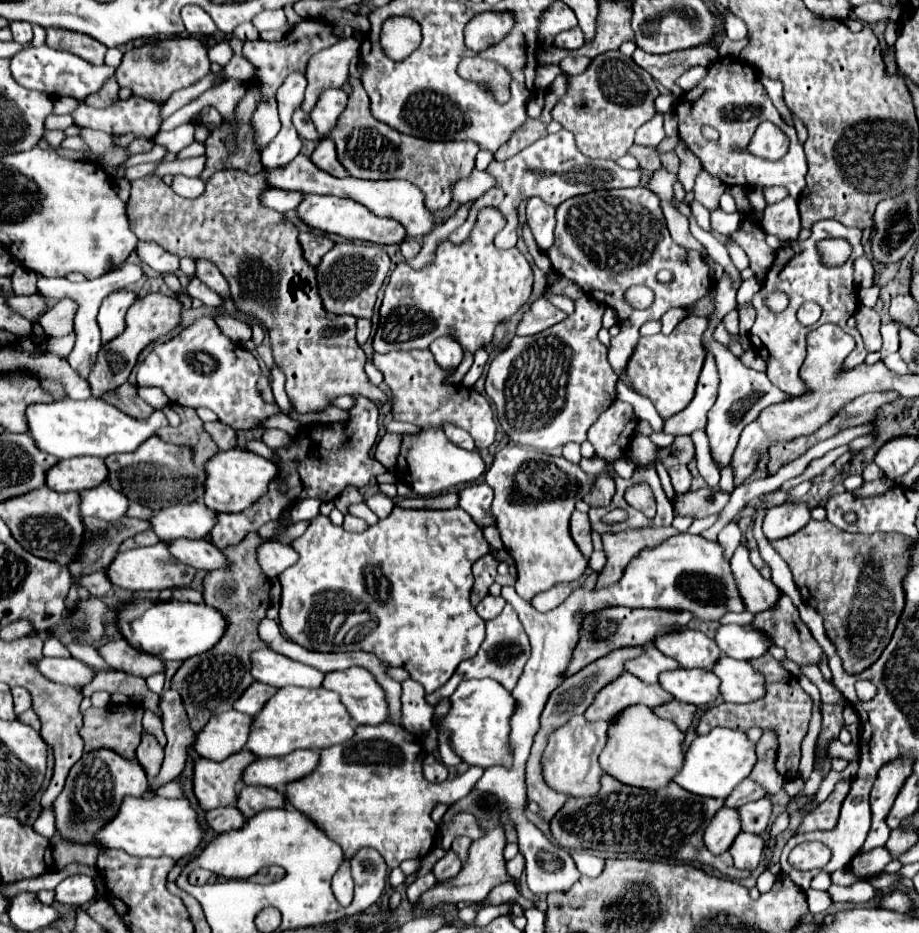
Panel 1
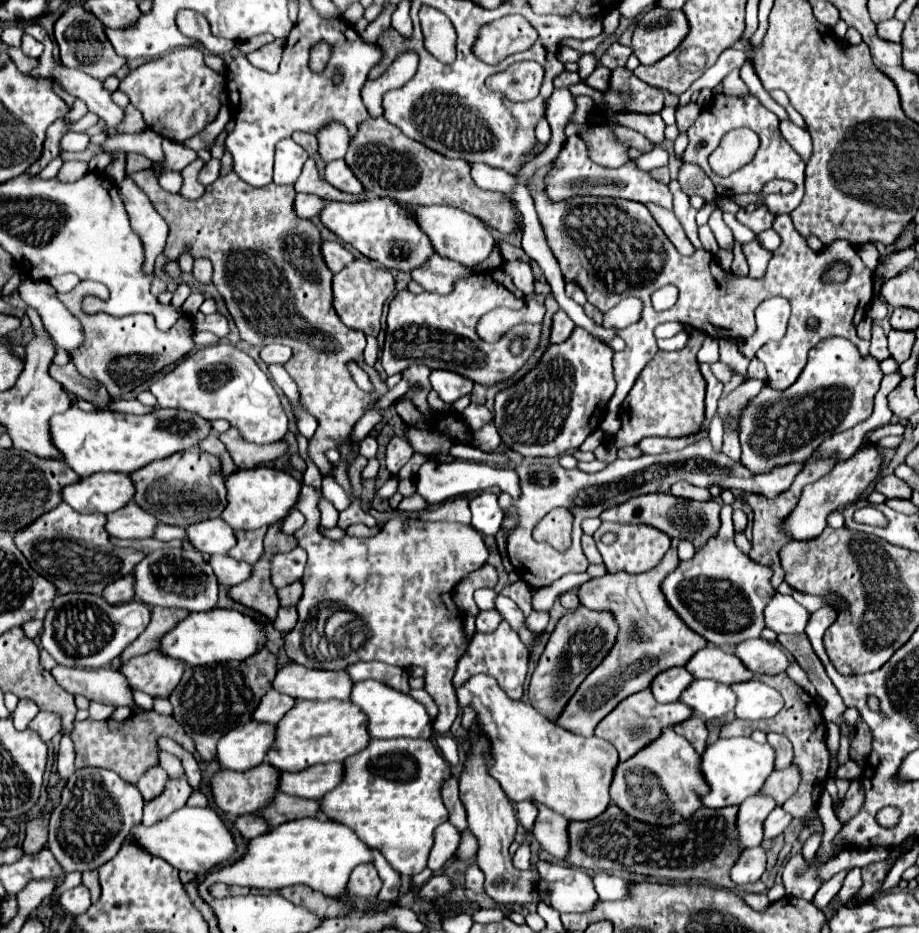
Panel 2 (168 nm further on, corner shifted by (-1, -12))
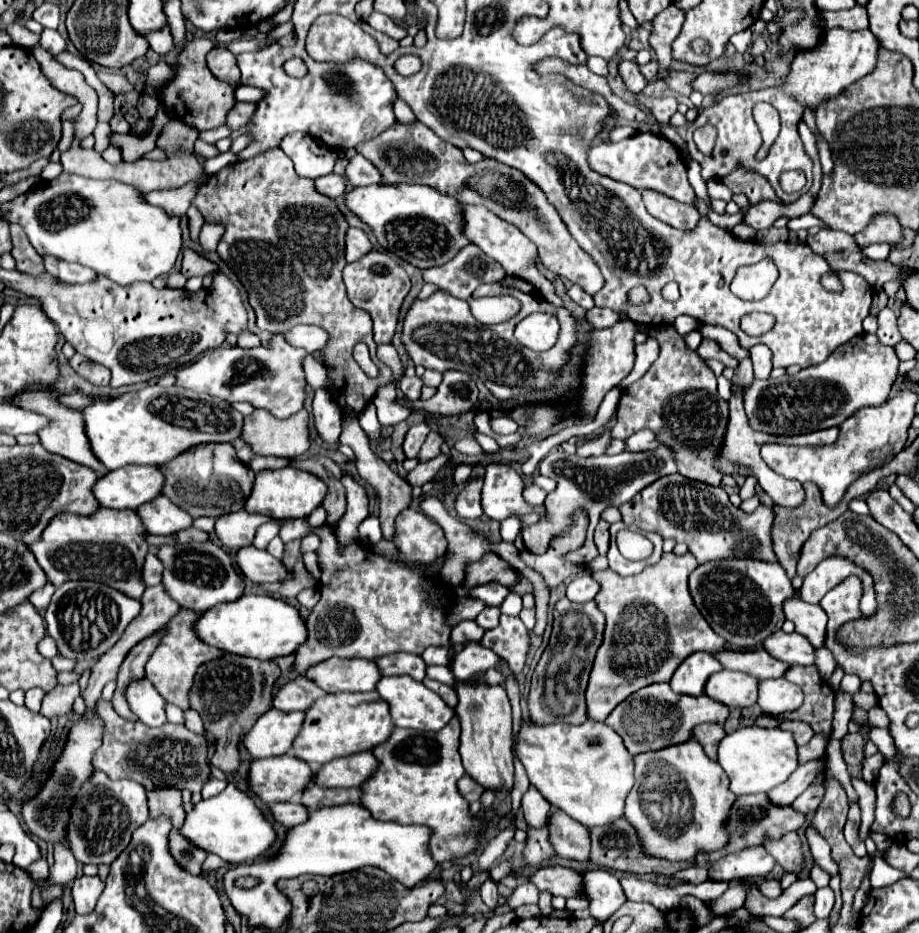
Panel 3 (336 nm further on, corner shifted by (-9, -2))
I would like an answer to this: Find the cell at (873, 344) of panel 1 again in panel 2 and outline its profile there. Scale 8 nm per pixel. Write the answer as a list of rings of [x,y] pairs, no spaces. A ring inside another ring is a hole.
[[[872,325],[872,339],[870,339],[870,355],[876,357],[878,361],[890,357],[888,343],[886,343],[886,333],[882,331],[880,325]]]

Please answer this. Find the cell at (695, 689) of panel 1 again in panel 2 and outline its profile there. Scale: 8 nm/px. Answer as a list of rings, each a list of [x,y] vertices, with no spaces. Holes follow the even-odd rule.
[[[696,679],[682,693],[680,701],[690,705],[702,719],[722,717],[728,711],[734,711],[736,707],[736,695],[732,693],[732,689],[724,683],[708,679]]]

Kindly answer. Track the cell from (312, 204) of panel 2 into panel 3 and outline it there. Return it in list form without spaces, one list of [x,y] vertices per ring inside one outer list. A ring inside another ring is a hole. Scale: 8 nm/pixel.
[[[330,173],[330,175],[318,177],[314,181],[314,187],[316,187],[318,193],[322,193],[322,195],[326,195],[330,199],[336,199],[336,197],[340,197],[346,191],[346,179],[340,177],[340,175]]]

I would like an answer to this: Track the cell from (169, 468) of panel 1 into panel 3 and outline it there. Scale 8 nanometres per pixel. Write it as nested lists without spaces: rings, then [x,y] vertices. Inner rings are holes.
[[[202,443],[182,451],[178,457],[158,465],[164,473],[162,495],[188,511],[192,517],[218,517],[240,511],[250,495],[254,471],[242,465],[230,443]]]

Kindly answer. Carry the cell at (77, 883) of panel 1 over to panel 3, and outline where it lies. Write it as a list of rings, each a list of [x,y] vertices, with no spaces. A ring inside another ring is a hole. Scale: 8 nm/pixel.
[[[76,877],[72,885],[72,897],[76,905],[76,913],[88,913],[96,905],[100,893],[104,889],[104,883],[98,877]]]

